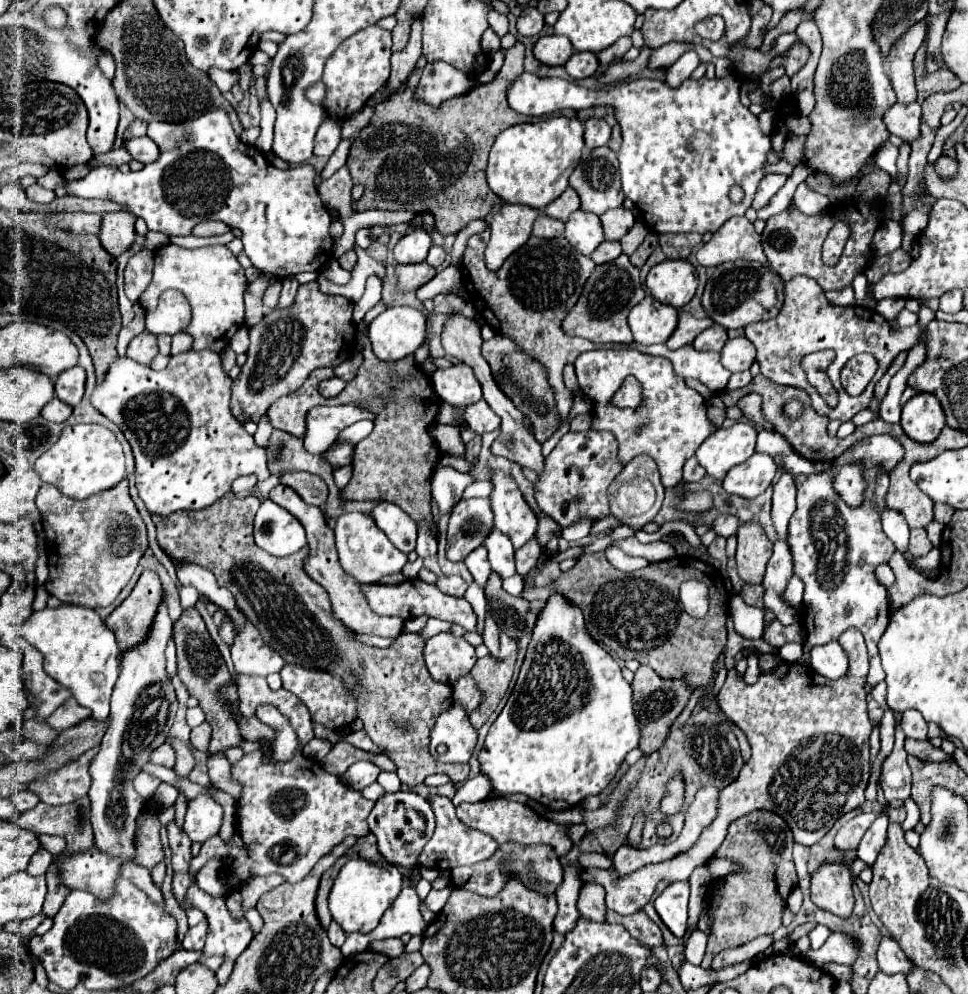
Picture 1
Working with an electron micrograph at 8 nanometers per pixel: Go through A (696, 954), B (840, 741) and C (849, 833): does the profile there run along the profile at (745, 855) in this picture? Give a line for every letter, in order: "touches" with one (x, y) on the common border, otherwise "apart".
A: touches (706, 949)
B: touches (749, 813)
C: apart

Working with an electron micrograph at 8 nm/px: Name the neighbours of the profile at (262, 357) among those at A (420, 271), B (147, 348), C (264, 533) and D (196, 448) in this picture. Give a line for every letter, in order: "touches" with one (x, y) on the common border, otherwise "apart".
A: apart
B: apart
C: apart
D: touches (230, 405)

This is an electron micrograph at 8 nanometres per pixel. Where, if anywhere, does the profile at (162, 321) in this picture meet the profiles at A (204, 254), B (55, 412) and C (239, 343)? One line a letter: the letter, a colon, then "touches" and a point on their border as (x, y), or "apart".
A: touches (183, 296)
B: apart
C: apart

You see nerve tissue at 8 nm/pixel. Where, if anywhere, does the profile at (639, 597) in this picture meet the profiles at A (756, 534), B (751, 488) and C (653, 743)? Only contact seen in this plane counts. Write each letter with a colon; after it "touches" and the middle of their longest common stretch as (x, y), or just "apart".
A: apart
B: apart
C: touches (666, 678)

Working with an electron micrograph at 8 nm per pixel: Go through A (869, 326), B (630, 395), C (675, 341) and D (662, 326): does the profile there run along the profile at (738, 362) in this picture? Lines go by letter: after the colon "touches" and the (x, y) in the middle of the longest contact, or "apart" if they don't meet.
A: touches (752, 345)
B: apart
C: apart
D: apart

